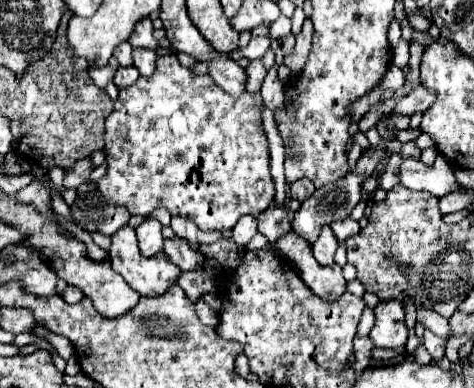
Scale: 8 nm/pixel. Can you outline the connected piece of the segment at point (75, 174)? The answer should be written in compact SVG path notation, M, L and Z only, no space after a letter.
M85 158L85 160L79 160L79 162L75 162L69 170L65 170L63 186L75 190L79 184L89 182L89 174L91 174L91 162L89 162L87 158Z

